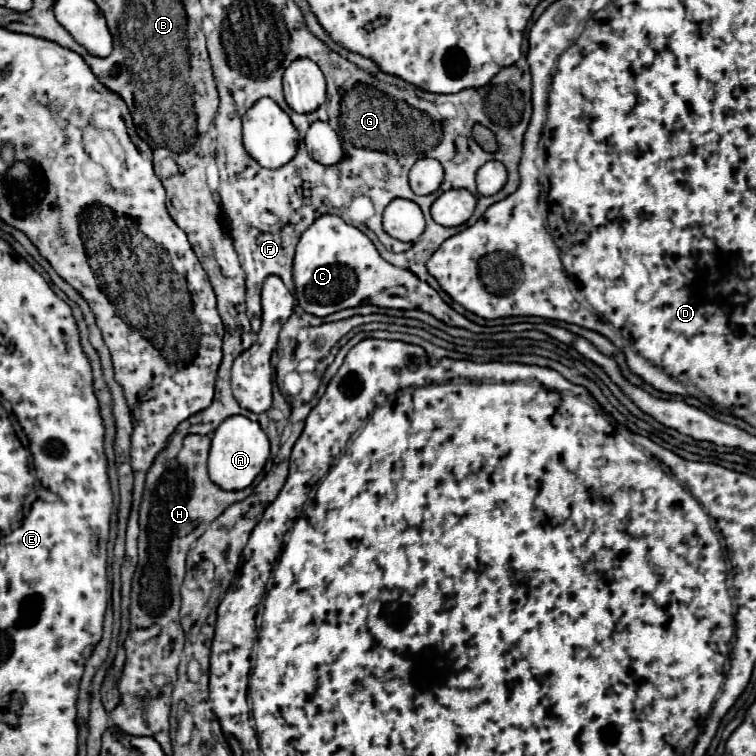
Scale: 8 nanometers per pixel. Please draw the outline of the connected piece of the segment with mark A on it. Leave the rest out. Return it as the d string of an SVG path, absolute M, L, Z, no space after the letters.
M230 416L226 418L212 436L210 456L208 456L208 474L210 480L222 490L244 490L254 482L254 478L262 472L270 454L270 442L258 422L252 422L246 416Z

